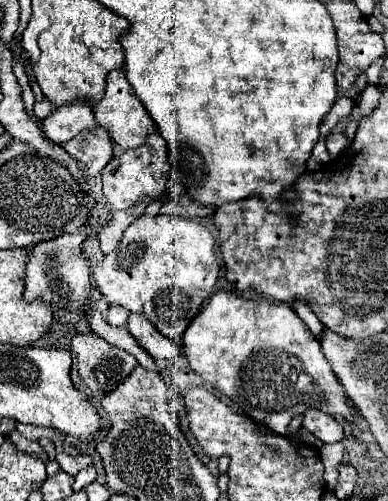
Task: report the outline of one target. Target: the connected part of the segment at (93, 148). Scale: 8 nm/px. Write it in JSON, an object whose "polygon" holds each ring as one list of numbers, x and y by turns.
{"polygon":[[98,126,96,130,86,130,84,134,78,134,70,142,66,142,64,148,78,162,86,164,86,170,84,170,86,178,98,176,100,170,112,158,112,138,102,126]]}

